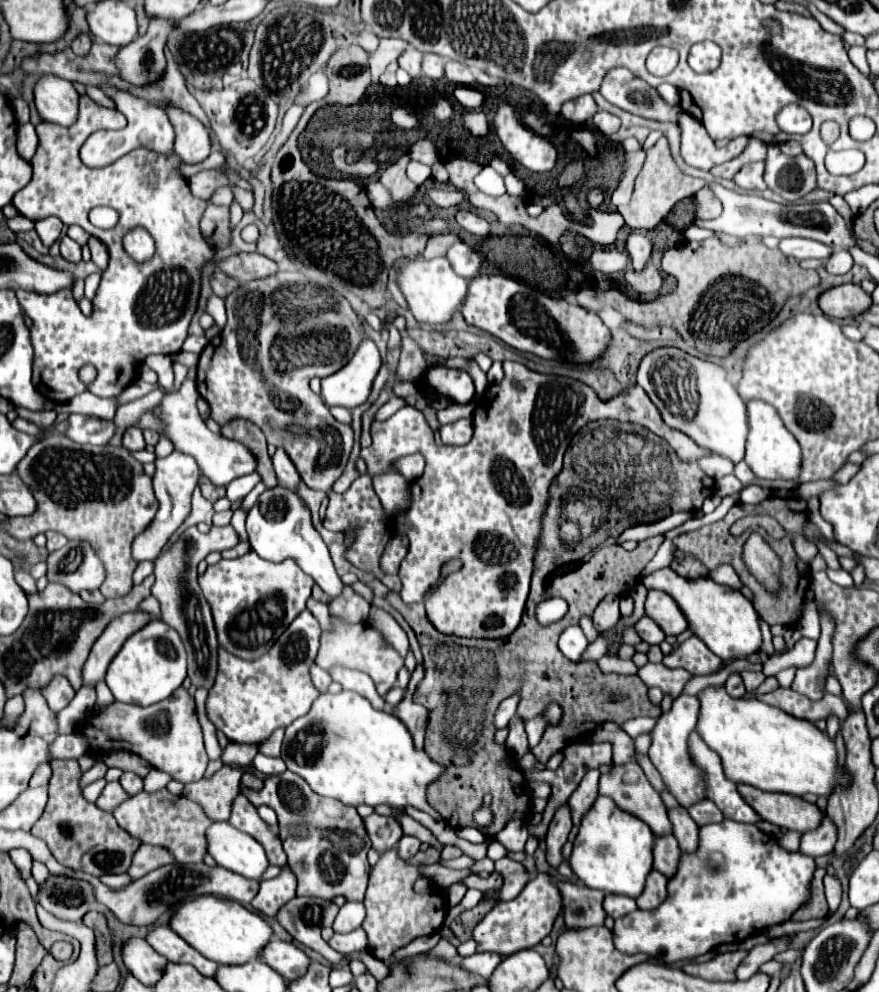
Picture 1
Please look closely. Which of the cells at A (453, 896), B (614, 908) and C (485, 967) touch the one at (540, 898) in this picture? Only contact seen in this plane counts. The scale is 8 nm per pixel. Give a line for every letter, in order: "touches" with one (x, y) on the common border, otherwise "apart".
A: apart
B: apart
C: touches (492, 951)

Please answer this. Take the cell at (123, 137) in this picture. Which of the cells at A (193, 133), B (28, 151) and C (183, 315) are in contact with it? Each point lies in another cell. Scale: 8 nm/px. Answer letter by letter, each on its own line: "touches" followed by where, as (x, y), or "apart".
A: touches (173, 128)
B: apart
C: touches (124, 154)

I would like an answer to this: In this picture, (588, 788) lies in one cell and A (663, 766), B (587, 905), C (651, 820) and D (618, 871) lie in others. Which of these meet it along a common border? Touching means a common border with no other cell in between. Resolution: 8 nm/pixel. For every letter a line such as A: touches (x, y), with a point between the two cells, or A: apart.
A: apart
B: apart
C: touches (597, 785)
D: touches (588, 810)

